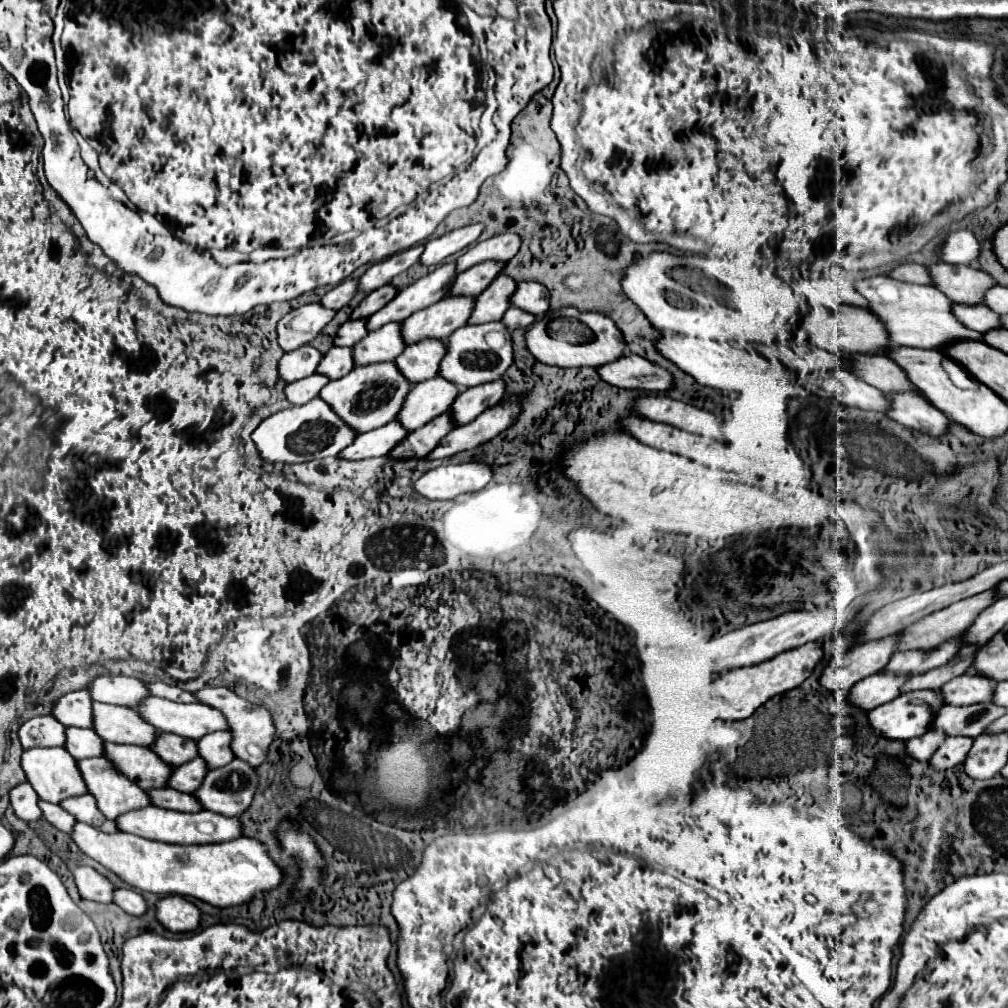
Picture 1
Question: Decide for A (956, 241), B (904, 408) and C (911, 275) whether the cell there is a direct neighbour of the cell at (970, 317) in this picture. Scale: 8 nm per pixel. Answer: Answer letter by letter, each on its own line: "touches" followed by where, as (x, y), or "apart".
A: apart
B: apart
C: apart

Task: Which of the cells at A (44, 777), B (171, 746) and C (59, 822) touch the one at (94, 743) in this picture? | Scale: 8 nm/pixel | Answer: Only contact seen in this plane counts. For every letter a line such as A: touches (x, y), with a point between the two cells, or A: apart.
A: touches (69, 754)
B: apart
C: apart

